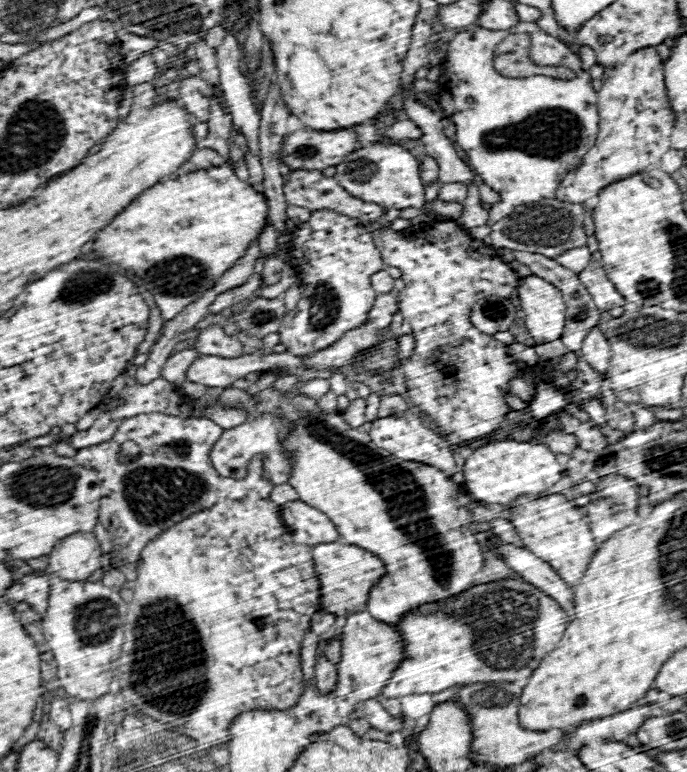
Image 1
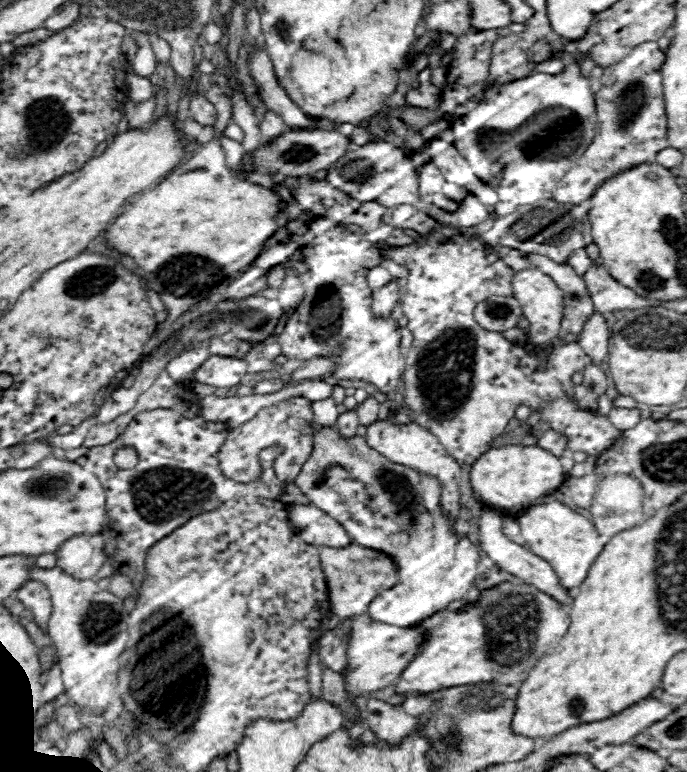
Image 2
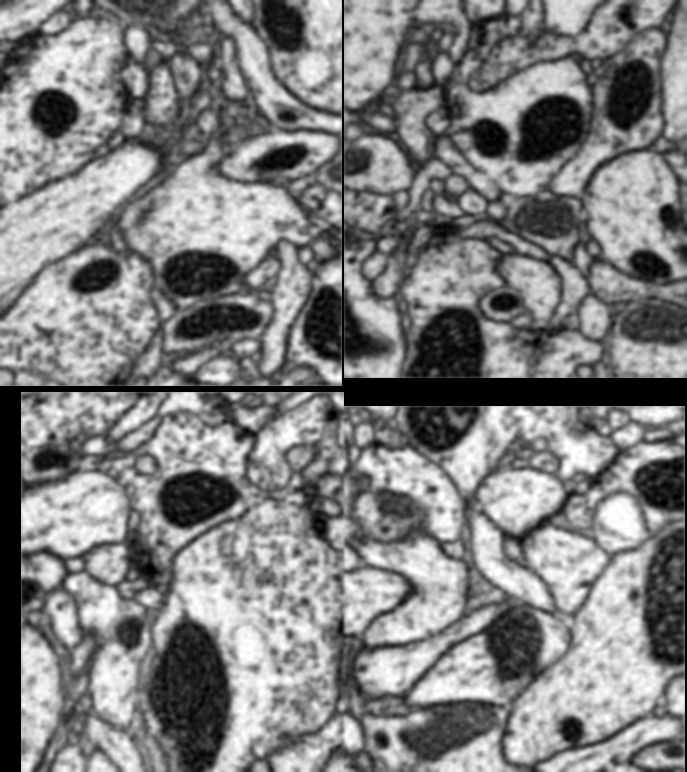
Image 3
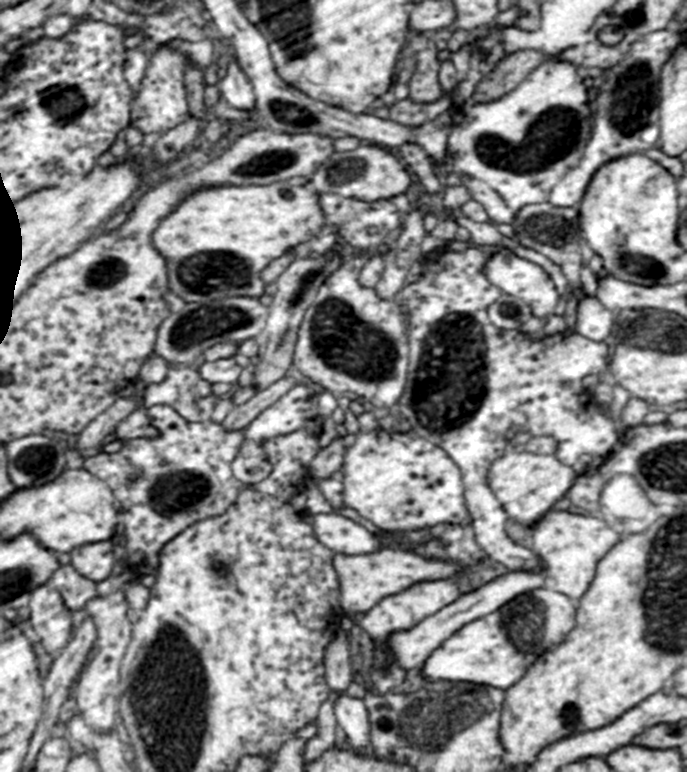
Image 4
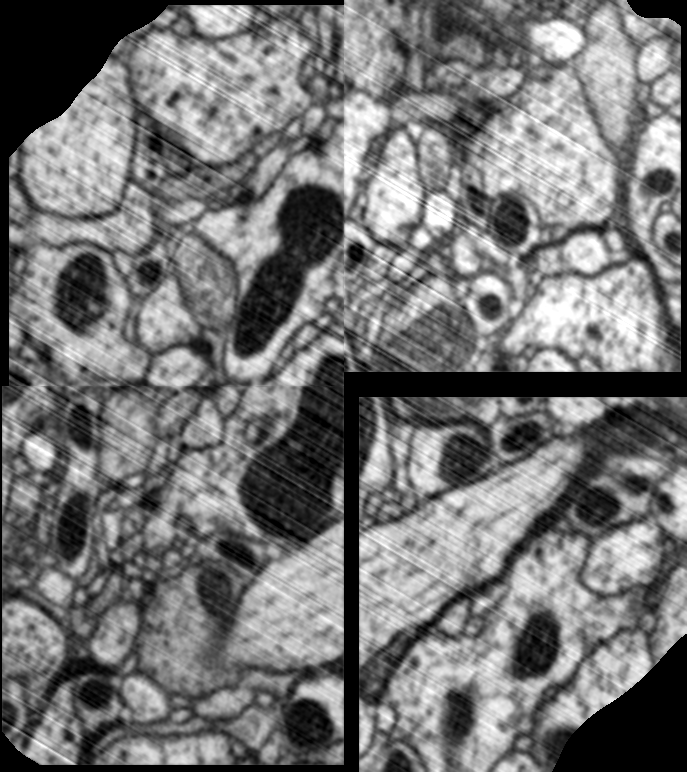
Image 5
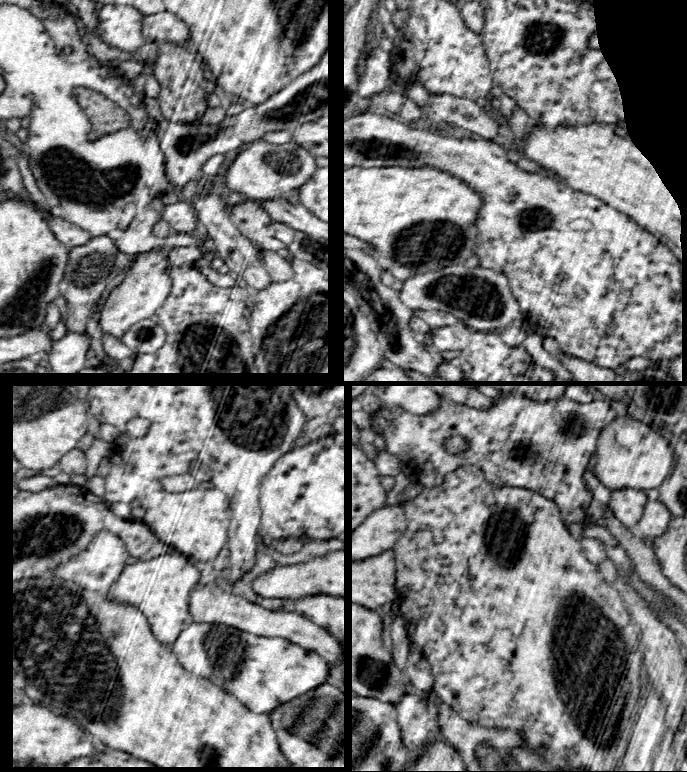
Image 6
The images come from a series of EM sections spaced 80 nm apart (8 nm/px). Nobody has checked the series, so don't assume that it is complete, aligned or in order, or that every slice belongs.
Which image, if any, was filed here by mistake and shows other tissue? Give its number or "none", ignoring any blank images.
5

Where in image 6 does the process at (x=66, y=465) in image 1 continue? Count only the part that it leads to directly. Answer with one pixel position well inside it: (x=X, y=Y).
(x=631, y=455)

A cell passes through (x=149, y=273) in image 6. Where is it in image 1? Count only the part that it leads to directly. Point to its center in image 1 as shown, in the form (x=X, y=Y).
(x=543, y=308)

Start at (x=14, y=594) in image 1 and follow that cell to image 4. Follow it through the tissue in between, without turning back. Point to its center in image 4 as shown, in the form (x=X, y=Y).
(x=53, y=623)

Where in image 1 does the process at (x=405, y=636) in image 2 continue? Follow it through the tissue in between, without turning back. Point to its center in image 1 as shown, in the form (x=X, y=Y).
(x=262, y=745)

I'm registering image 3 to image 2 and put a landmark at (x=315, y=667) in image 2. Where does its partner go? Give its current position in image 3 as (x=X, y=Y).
(x=335, y=673)

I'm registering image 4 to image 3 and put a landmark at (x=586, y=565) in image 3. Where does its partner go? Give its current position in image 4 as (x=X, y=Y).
(x=589, y=546)

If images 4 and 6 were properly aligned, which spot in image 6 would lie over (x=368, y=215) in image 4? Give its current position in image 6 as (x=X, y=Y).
(x=265, y=211)

